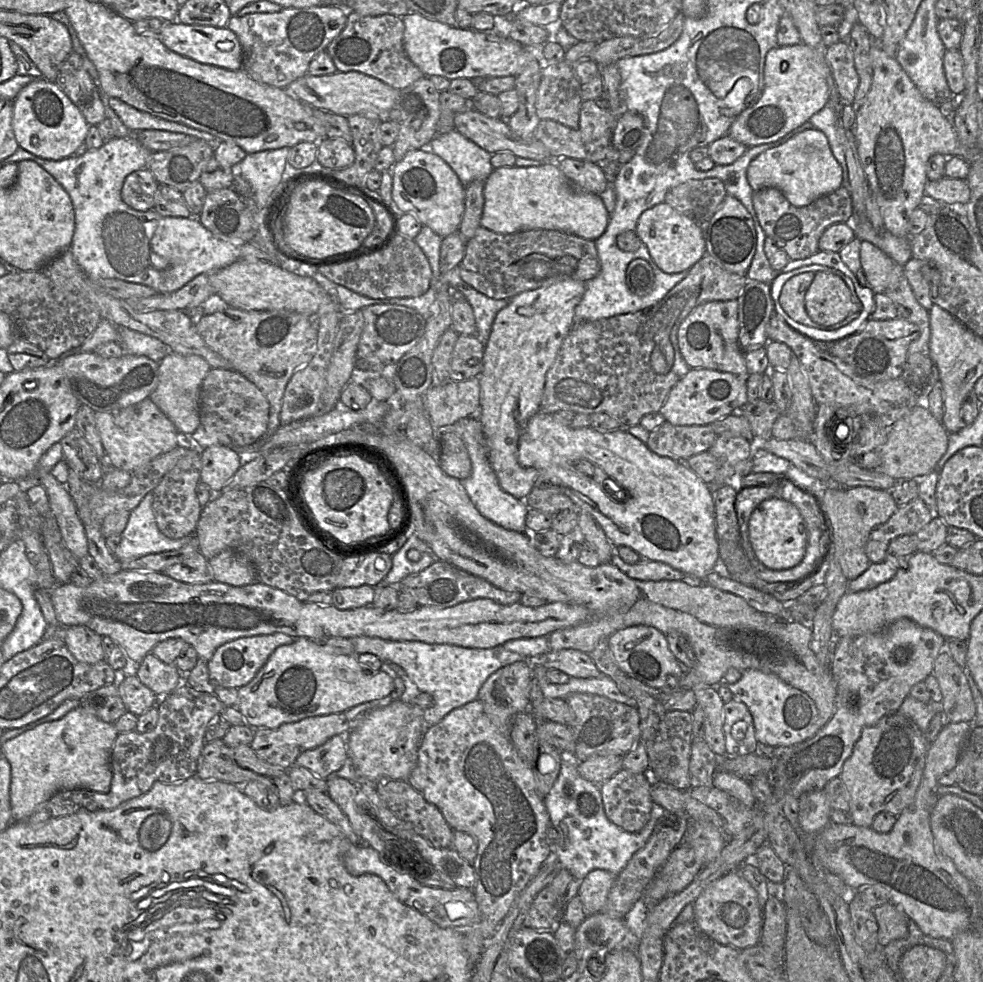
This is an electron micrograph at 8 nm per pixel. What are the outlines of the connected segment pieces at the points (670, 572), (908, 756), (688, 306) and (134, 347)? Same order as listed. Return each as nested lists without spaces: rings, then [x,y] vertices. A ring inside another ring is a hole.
[[[614,552],[614,555],[612,556],[611,562],[630,578],[643,581],[678,581],[684,580],[685,577],[690,577],[686,576],[680,570],[677,570],[670,565],[659,561],[641,558],[635,564],[626,563],[616,552]]]
[[[896,711],[863,728],[839,775],[847,790],[853,824],[872,827],[879,812],[890,812],[898,817],[913,802],[928,748],[946,723],[950,722],[946,722],[944,712],[937,711],[926,732],[922,732],[912,719]]]
[[[709,255],[703,256],[684,280],[675,285],[657,304],[635,313],[574,324],[564,338],[556,359],[546,374],[541,410],[555,414],[560,410],[575,413],[607,413],[623,427],[638,425],[647,414],[660,411],[671,389],[691,369],[678,346],[678,329],[699,305],[712,301],[737,300],[748,278],[726,270]]]
[[[116,326],[118,343],[124,353],[146,356],[155,362],[160,362],[169,352],[169,347],[151,336],[133,331],[124,326]]]

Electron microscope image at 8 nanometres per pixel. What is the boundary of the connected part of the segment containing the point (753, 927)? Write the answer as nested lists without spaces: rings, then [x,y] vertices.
[[[739,870],[730,871],[707,886],[693,902],[693,907],[695,923],[716,942],[737,949],[744,949],[759,943],[763,927],[763,912],[758,902],[757,892]]]

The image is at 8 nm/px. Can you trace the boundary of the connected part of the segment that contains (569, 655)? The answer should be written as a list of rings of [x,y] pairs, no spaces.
[[[576,649],[548,650],[535,660],[547,669],[558,669],[570,677],[592,678],[601,674],[590,655]]]

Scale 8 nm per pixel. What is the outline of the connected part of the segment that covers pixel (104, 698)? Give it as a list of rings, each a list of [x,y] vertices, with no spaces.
[[[116,683],[92,691],[79,701],[86,711],[111,724],[127,712]]]

